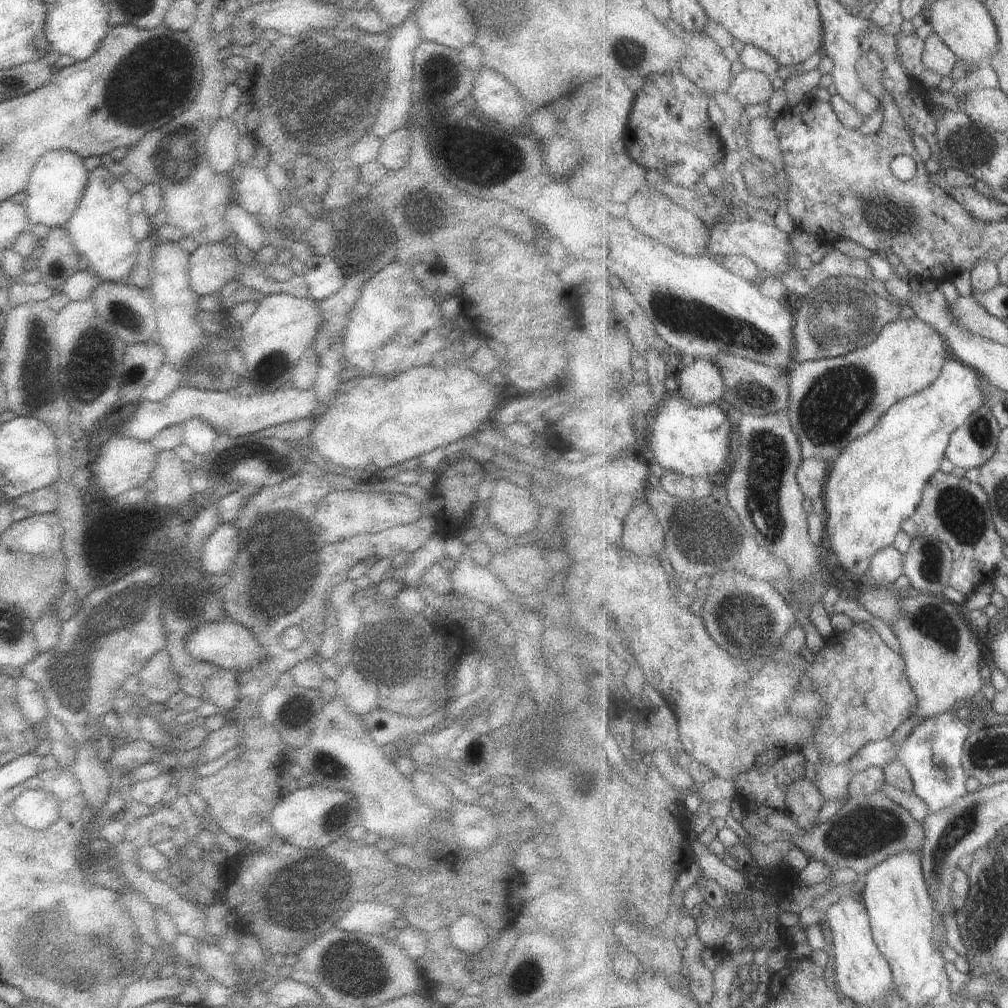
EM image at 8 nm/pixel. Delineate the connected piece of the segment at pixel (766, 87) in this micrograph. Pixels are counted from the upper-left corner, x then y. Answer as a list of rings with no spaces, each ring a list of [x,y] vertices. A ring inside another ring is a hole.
[[[743,69],[733,76],[726,91],[743,106],[763,104],[763,102],[768,102],[776,92],[771,81],[772,77],[765,72]]]

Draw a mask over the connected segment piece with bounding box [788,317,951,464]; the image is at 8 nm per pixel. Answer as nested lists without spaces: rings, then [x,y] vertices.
[[[915,317],[914,319],[899,318],[890,322],[869,346],[864,346],[839,358],[825,357],[795,364],[789,371],[791,401],[788,412],[792,419],[793,430],[799,436],[804,458],[821,458],[832,464],[849,446],[849,442],[873,430],[879,418],[893,404],[931,386],[940,377],[941,370],[944,369],[944,364],[950,355],[948,340],[945,336],[936,327]]]

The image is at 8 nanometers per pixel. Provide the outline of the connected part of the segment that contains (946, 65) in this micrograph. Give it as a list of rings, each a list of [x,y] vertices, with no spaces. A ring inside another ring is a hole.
[[[933,30],[926,38],[923,54],[923,66],[939,73],[941,76],[950,76],[956,65],[955,53],[941,40],[941,37]]]

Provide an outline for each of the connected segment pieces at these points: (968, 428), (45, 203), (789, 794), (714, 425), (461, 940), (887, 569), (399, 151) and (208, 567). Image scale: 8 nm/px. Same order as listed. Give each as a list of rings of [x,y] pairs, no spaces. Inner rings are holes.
[[[982,406],[950,438],[947,458],[958,468],[969,470],[987,464],[997,454],[1001,424],[991,407]]]
[[[51,150],[45,156],[41,156],[35,162],[35,168],[31,170],[29,188],[27,188],[23,200],[23,208],[25,208],[29,225],[40,224],[52,229],[55,226],[67,224],[85,192],[89,178],[87,172],[83,166],[83,159],[79,158],[77,154],[73,154],[71,150]]]
[[[797,778],[785,792],[786,813],[792,822],[808,832],[815,827],[815,820],[827,799],[816,782],[808,778]]]
[[[679,393],[669,394],[659,402],[655,416],[650,413],[650,419],[645,420],[644,425],[651,430],[648,459],[657,462],[666,471],[707,478],[727,464],[731,422],[721,403],[693,406]]]
[[[464,914],[451,925],[449,938],[451,938],[453,946],[457,946],[459,950],[472,955],[485,948],[487,932],[485,932],[485,926],[481,924],[479,918]]]
[[[889,546],[888,549],[879,550],[873,556],[872,565],[869,566],[866,577],[877,586],[892,586],[893,582],[903,574],[905,574],[903,572],[903,553]]]
[[[401,126],[382,140],[376,160],[387,171],[399,170],[399,168],[405,166],[405,162],[409,158],[410,148],[409,126]]]
[[[220,524],[207,537],[198,566],[203,568],[209,578],[227,576],[233,568],[237,556],[237,526]]]

